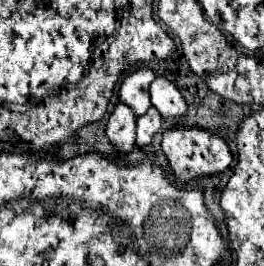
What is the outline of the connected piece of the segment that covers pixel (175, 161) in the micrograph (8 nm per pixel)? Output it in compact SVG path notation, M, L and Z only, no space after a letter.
M172 125L168 131L164 131L164 139L162 139L162 149L170 161L170 167L174 169L176 177L186 183L192 181L196 177L202 175L212 175L212 173L220 173L224 169L228 169L228 165L232 163L232 153L226 145L226 141L206 129L194 127L194 125Z

